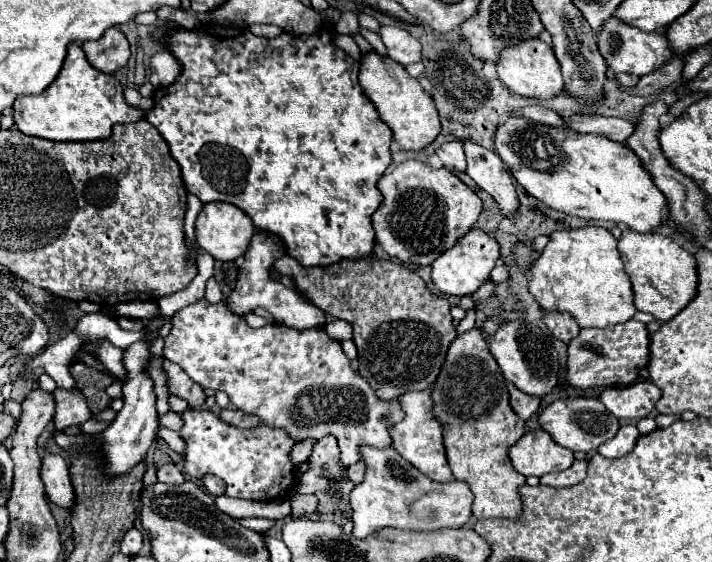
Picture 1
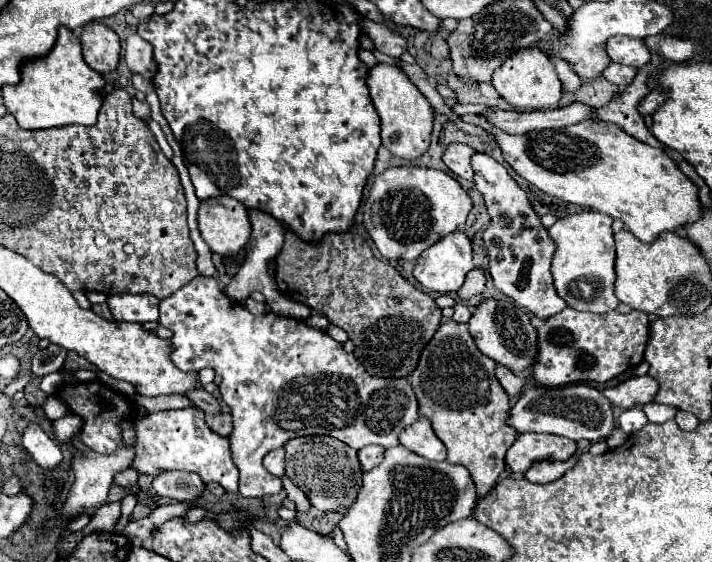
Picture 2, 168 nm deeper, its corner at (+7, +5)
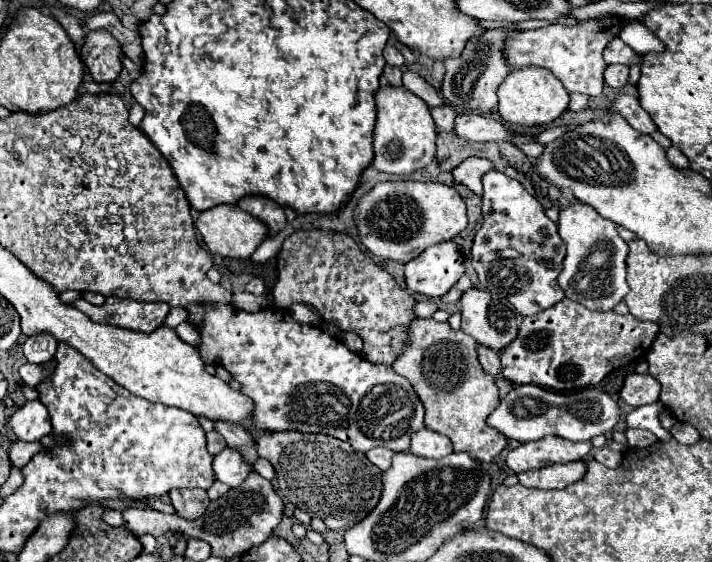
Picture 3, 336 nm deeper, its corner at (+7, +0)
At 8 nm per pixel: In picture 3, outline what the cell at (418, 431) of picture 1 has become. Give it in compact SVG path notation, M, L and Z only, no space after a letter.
M419 429L411 435L411 453L417 457L441 459L453 453L453 445L445 435L439 435L429 429Z

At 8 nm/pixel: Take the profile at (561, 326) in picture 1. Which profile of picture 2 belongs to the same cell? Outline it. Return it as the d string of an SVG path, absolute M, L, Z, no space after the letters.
M477 152L473 156L475 188L483 194L487 212L491 216L489 228L483 232L483 246L489 256L489 274L495 288L519 302L537 318L549 318L561 312L567 304L557 294L551 278L551 260L555 254L555 242L543 228L541 218L535 214L525 190L507 174L507 170L489 154Z

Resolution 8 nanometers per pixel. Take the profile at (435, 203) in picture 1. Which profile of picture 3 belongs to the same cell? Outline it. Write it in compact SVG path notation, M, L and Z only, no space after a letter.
M421 181L377 183L355 209L361 243L379 259L409 263L421 251L441 241L451 241L467 227L467 207L455 187Z

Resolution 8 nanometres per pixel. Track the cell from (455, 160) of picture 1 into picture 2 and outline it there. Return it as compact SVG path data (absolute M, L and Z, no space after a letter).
M451 144L443 154L443 162L455 176L463 180L473 180L473 166L471 166L473 152L475 150L465 144Z

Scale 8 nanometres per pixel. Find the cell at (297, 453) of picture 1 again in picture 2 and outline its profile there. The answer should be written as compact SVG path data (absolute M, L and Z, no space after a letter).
M281 448L269 452L269 454L263 458L263 466L265 466L267 472L271 472L273 476L283 478L283 474L285 474L285 452L283 452Z

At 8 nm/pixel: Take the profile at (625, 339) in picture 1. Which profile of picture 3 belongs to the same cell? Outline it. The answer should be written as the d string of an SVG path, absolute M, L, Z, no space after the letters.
M563 299L547 311L525 317L513 347L501 353L503 377L515 385L539 385L555 391L575 391L599 385L611 371L643 359L659 333L659 325L613 311L589 311Z

